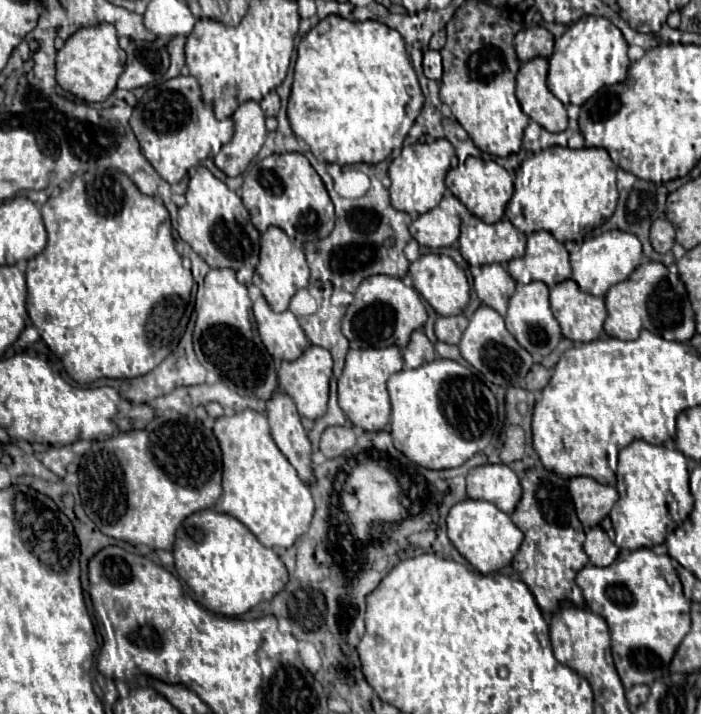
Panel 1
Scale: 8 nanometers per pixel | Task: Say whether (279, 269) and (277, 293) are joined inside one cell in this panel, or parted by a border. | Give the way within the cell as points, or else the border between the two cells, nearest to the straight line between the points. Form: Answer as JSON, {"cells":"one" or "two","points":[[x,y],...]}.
{"cells":"one","points":[[277,281]]}

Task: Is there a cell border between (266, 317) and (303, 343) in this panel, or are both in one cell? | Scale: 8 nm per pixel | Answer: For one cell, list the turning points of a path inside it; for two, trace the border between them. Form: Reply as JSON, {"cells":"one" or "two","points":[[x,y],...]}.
{"cells":"one","points":[[286,325]]}

